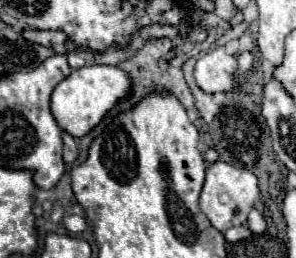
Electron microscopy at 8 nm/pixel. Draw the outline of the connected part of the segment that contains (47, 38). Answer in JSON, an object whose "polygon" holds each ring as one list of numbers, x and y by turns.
{"polygon":[[24,29,22,31,24,39,30,43,40,43,46,47,54,47,60,41,66,41,66,35,62,31,36,31,36,29]]}

